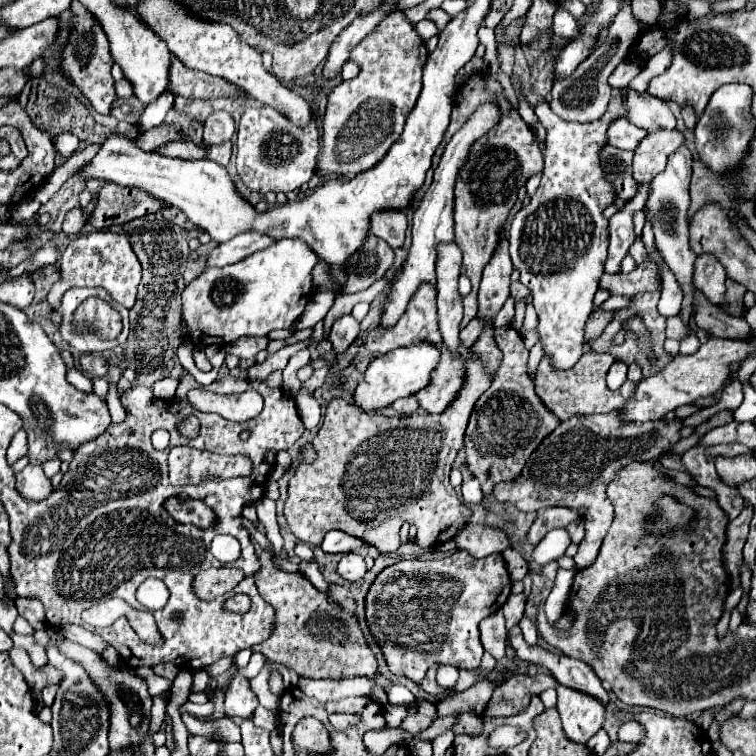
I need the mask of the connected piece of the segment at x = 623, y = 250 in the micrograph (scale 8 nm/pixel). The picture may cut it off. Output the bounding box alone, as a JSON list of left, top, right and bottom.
[605,183,649,273]

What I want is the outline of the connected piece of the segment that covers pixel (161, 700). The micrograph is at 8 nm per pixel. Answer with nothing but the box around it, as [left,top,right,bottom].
[153,696,167,733]

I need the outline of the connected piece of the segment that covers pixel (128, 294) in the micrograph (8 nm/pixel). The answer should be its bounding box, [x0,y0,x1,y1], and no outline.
[47,231,141,309]

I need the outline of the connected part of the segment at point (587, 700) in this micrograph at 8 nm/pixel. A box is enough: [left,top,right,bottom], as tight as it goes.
[557,687,605,745]

